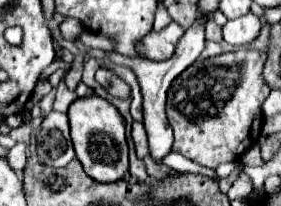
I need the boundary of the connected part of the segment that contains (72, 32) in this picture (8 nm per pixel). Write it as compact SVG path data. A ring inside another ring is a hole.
M66 17L66 19L60 23L60 33L62 33L62 37L68 39L68 41L74 41L82 31L84 31L84 27L82 27L82 23L80 23L78 19Z

